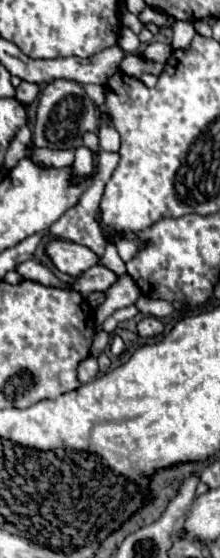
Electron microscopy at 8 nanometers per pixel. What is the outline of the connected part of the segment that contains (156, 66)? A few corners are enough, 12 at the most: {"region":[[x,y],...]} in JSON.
{"region":[[125,54],[121,70],[139,78],[143,72],[159,76],[163,64],[139,54]]}

